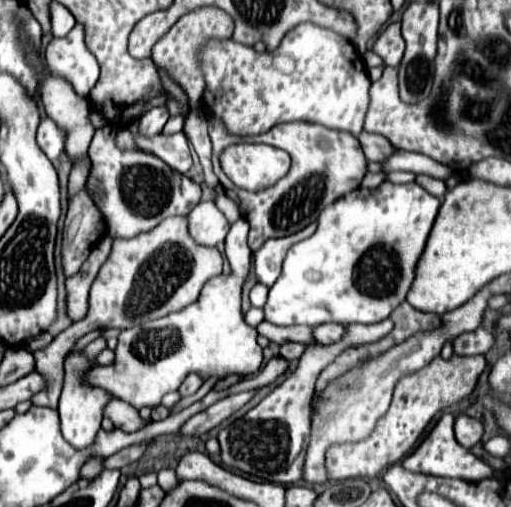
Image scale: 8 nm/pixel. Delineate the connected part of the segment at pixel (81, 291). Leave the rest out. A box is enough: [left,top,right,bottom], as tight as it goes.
[66,235,112,321]

